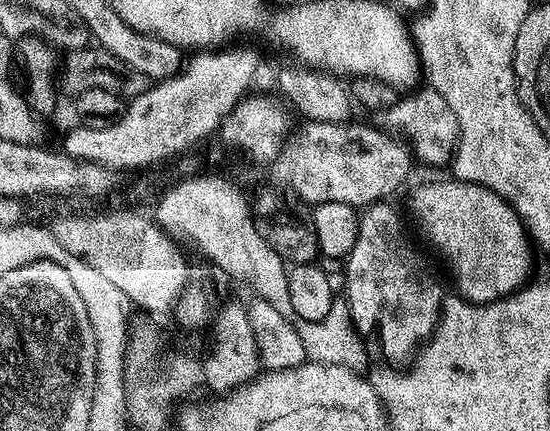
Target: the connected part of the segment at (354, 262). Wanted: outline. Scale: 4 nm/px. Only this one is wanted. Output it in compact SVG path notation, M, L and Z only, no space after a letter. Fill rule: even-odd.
M389 203L368 206L359 218L358 238L355 239L353 249L343 261L346 293L344 296L349 303L353 324L362 335L373 333L377 329L378 335L381 336L381 353L389 360L386 362L397 363L393 361L405 360L408 362L414 356L418 346L432 337L433 330L437 327L443 308L441 289L437 286L436 279L421 266L412 243L405 238L405 229L401 226L400 215L389 206Z

